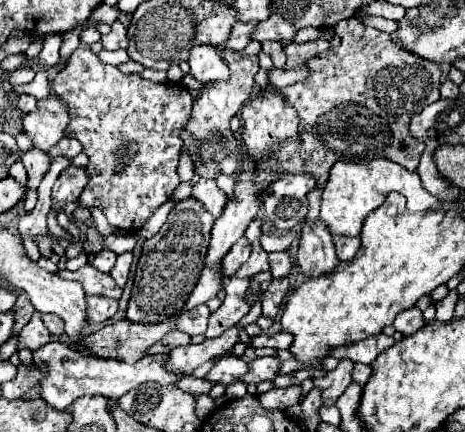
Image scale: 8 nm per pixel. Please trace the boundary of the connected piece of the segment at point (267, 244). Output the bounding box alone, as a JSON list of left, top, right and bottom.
[261,232,296,253]

